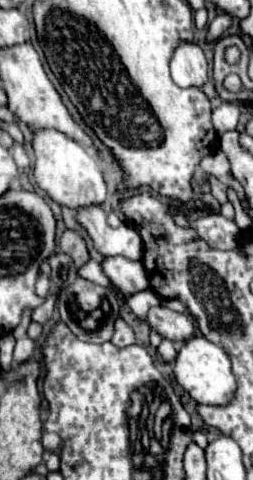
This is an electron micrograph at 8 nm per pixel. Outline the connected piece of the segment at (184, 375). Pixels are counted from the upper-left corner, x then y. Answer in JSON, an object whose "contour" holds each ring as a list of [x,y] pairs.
{"contour":[[[193,337],[183,343],[175,361],[175,379],[199,405],[227,405],[237,391],[237,381],[227,353],[205,337]]]}

